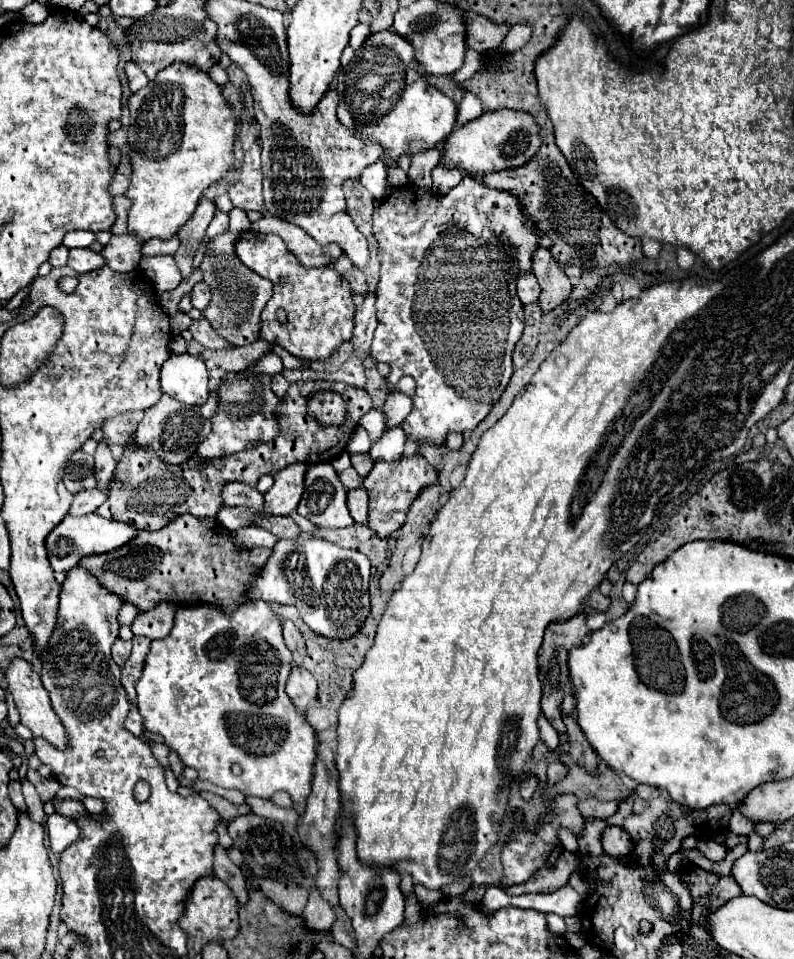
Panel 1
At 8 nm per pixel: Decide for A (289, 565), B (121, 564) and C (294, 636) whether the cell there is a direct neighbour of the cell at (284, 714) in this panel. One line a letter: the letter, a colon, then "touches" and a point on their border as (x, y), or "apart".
A: touches (261, 599)
B: touches (215, 606)
C: touches (284, 639)

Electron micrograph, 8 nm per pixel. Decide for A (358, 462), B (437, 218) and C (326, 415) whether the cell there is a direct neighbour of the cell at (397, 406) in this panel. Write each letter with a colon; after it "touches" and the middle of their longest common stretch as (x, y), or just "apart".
A: apart
B: touches (409, 412)
C: apart

